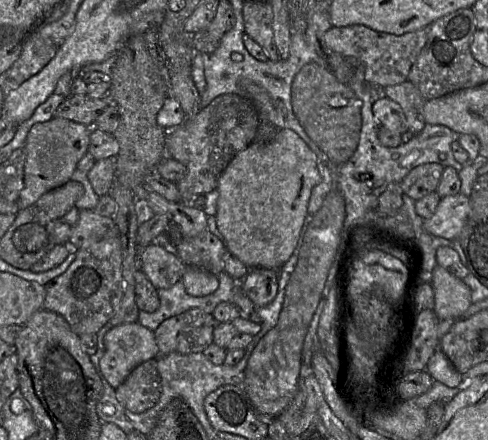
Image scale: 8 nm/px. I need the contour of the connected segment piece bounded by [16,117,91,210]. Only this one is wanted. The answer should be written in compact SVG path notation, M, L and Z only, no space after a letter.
M59 117L35 123L31 127L24 146L24 187L16 201L20 210L31 206L46 192L71 180L78 162L88 152L90 131L90 127Z

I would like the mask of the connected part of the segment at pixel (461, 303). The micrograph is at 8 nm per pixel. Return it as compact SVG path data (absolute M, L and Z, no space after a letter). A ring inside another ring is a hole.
M440 265L433 270L431 284L434 311L440 320L460 317L472 304L469 286Z

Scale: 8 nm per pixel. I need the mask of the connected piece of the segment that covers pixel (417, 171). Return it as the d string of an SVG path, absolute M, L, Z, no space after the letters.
M426 163L413 168L401 181L403 192L415 201L436 191L444 166Z

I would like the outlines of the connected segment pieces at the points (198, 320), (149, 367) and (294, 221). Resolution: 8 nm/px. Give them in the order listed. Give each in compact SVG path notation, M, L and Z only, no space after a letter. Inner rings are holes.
M191 308L165 319L154 330L159 356L171 352L203 352L213 342L215 325L213 314L199 308Z
M157 358L149 359L128 375L115 389L118 402L133 413L142 413L156 404L161 393Z
M279 129L269 142L251 143L235 155L218 180L216 222L226 248L249 268L264 267L278 271L296 248L312 189L319 181L317 156L295 131Z

